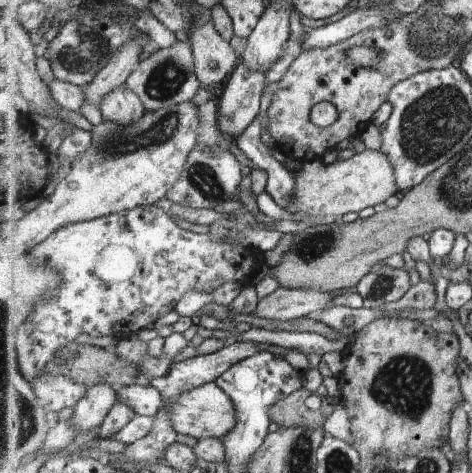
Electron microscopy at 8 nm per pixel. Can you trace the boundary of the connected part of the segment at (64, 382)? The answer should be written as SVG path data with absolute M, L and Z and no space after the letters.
M61 374L40 376L37 380L33 380L32 387L38 407L55 412L67 406L75 409L79 401L89 392L89 386L77 384L75 380Z

